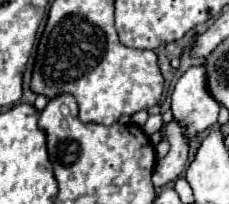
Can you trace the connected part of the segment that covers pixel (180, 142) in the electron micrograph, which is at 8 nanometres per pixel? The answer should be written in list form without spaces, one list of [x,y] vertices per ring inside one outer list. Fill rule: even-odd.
[[[174,121],[170,125],[166,125],[162,131],[156,131],[152,137],[152,143],[160,143],[162,139],[166,139],[170,143],[170,151],[164,159],[158,159],[154,165],[154,173],[152,173],[152,183],[154,187],[162,187],[166,183],[172,183],[180,177],[180,173],[186,167],[188,161],[188,141],[186,137],[182,137],[182,129],[178,129],[178,125],[174,125]]]

